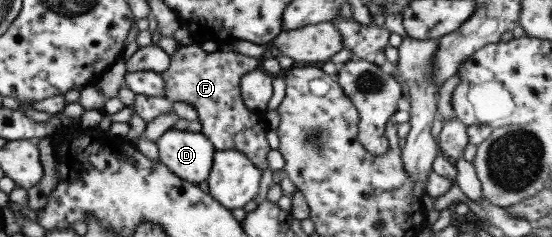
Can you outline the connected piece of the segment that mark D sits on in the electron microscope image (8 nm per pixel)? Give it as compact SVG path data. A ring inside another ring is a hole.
M171 127L154 143L159 161L175 176L193 184L207 178L215 149L200 132Z

